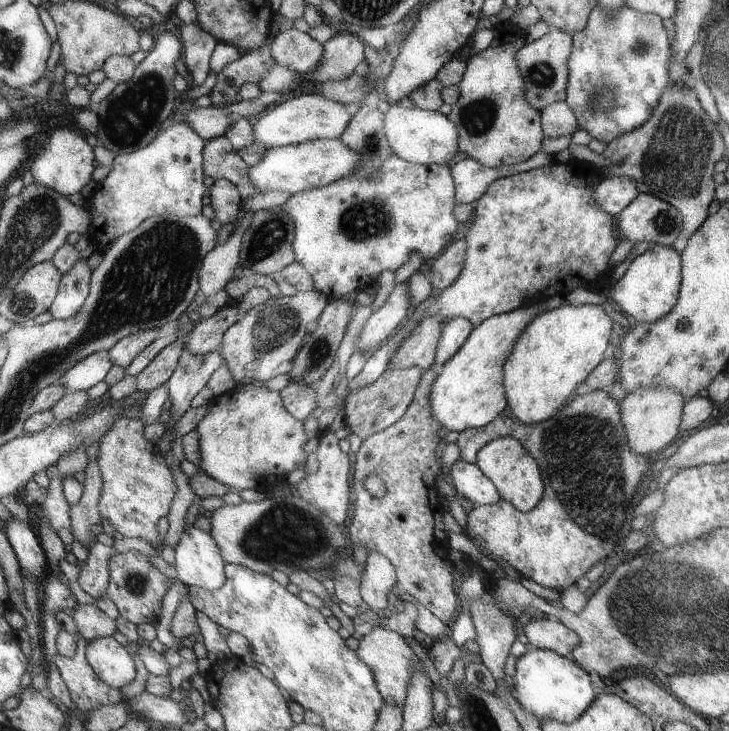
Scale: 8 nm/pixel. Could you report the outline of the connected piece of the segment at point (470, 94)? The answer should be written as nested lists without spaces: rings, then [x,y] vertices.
[[[503,24],[493,30],[491,44],[481,52],[471,52],[467,68],[457,84],[459,98],[447,118],[457,126],[457,150],[465,152],[489,168],[527,162],[541,150],[543,126],[541,112],[525,100],[523,78],[517,70],[517,52],[527,44],[525,32],[515,24]]]

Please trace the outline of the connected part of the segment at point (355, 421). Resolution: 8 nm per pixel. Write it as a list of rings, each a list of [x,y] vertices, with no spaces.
[[[405,368],[405,370],[385,370],[373,384],[347,394],[345,406],[341,410],[341,424],[345,424],[351,434],[359,436],[361,440],[389,428],[393,422],[397,422],[407,406],[413,400],[415,388],[419,386],[419,380],[423,376],[421,368]]]

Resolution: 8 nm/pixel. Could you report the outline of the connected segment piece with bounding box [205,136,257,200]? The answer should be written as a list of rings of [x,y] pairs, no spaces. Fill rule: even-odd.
[[[221,136],[205,146],[205,172],[207,178],[213,180],[231,180],[243,194],[243,200],[257,192],[257,186],[249,178],[251,166],[239,154],[237,146],[231,138]]]

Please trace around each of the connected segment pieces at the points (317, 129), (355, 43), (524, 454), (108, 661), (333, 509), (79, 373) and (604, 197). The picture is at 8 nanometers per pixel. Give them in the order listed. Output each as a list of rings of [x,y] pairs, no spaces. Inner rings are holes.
[[[321,92],[315,96],[299,96],[259,114],[259,120],[255,124],[255,138],[257,142],[267,144],[269,148],[305,144],[315,140],[337,140],[349,126],[351,118],[353,116],[345,110],[345,104],[325,98]]]
[[[335,32],[335,36],[325,42],[325,54],[321,58],[321,66],[309,76],[305,76],[305,82],[343,82],[347,80],[355,68],[365,60],[363,58],[363,42],[359,36],[353,36],[349,32]]]
[[[505,436],[505,438],[495,438],[495,440],[487,442],[479,450],[475,464],[497,486],[501,498],[505,502],[509,502],[511,506],[515,506],[517,512],[529,512],[541,502],[543,492],[545,492],[545,482],[543,482],[541,468],[537,464],[537,460],[525,450],[525,446],[517,438]]]
[[[99,638],[91,642],[87,648],[87,656],[101,680],[117,690],[131,684],[139,674],[131,652],[115,638]]]
[[[323,432],[319,434],[319,448],[317,448],[317,460],[319,460],[319,468],[313,476],[305,476],[299,484],[297,484],[297,496],[309,500],[311,504],[319,506],[321,512],[325,512],[327,516],[331,516],[337,526],[343,528],[343,520],[347,518],[347,510],[349,510],[349,458],[345,452],[339,450],[337,446],[337,436],[333,432]]]
[[[97,352],[97,354],[91,354],[89,358],[85,358],[83,362],[79,362],[77,366],[73,366],[61,378],[59,384],[65,384],[69,388],[69,392],[89,390],[91,386],[105,380],[113,366],[115,366],[115,362],[109,352]]]
[[[605,176],[599,186],[595,186],[593,192],[593,200],[597,200],[597,204],[609,212],[611,216],[621,214],[621,210],[633,202],[633,198],[639,194],[637,190],[637,182],[633,178],[613,178],[613,176]]]

